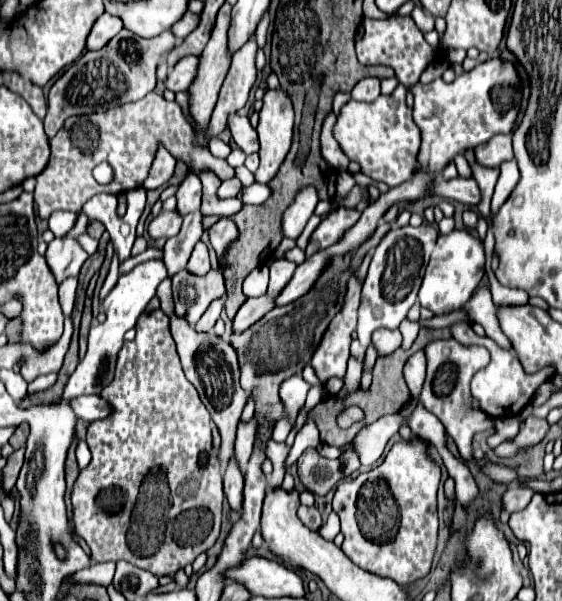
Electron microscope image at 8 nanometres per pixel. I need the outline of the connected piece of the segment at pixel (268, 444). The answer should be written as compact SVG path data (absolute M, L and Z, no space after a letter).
M354 251L344 257L332 257L328 261L328 267L324 267L324 271L320 273L320 279L316 279L312 291L308 291L308 295L292 301L290 305L274 307L250 329L242 333L232 333L228 339L228 343L236 347L236 355L240 359L240 385L244 387L246 395L254 399L254 405L256 405L254 407L254 419L256 419L254 447L264 447L266 459L270 459L274 465L272 479L270 479L272 489L278 489L282 485L284 459L291 449L284 443L276 443L268 439L266 435L268 425L274 425L276 421L286 417L284 403L278 395L280 383L300 373L310 363L312 351L316 351L316 347L320 345L320 339L324 331L328 329L328 323L336 317L340 307L344 305L346 285L348 285L348 279L352 277L352 271L350 271L352 257L354 257Z

